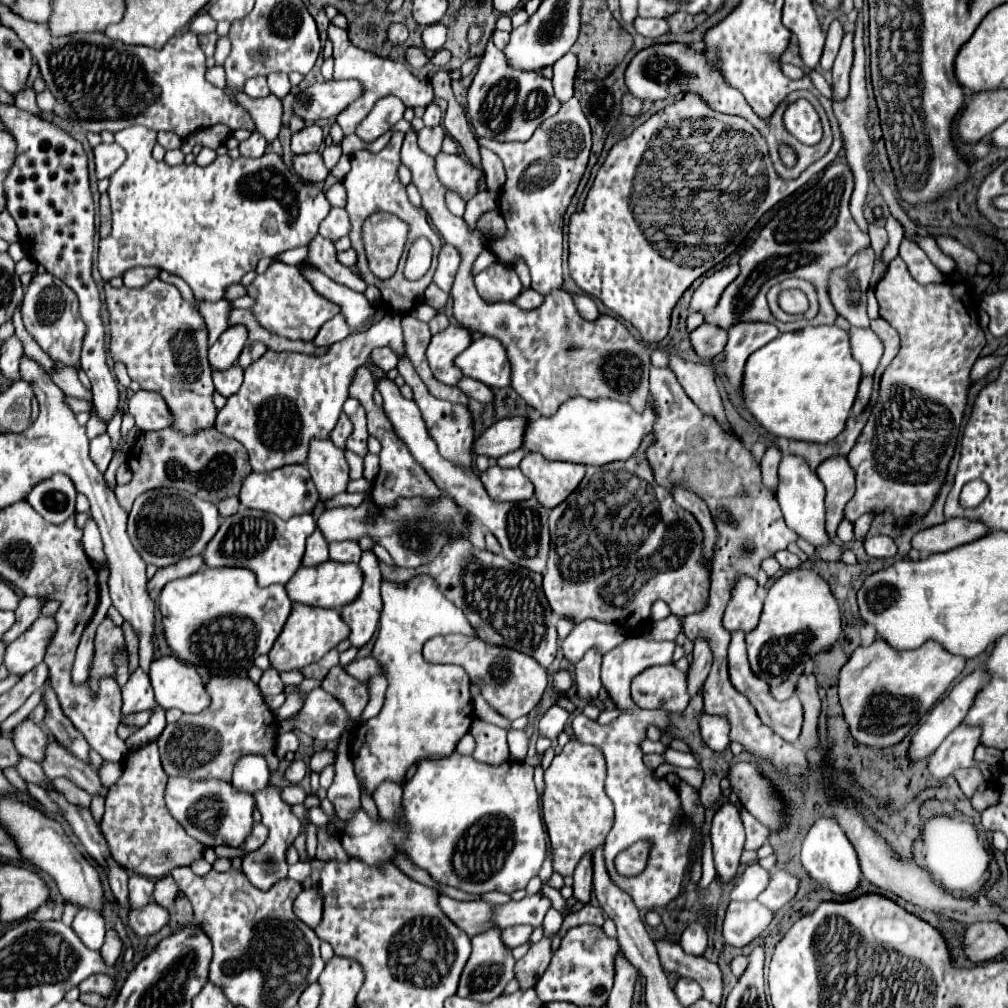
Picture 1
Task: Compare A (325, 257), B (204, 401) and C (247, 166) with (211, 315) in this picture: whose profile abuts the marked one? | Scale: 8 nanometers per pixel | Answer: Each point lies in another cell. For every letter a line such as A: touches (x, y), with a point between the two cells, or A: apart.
A: apart
B: touches (205, 325)
C: touches (210, 301)

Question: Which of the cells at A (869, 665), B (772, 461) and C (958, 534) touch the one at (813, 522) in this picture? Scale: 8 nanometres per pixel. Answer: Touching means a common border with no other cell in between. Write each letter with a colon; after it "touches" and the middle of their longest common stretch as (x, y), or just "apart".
A: apart
B: touches (778, 472)
C: apart

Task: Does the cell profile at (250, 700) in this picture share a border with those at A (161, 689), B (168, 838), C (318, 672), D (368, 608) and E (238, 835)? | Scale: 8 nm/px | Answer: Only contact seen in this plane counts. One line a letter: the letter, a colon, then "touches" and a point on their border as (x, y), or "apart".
A: touches (206, 706)
B: touches (160, 760)
C: apart
D: apart
E: touches (200, 780)

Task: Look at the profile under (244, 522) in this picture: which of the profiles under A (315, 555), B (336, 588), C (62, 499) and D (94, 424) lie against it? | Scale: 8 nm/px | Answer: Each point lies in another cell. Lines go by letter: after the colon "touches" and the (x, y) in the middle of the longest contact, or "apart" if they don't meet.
A: touches (304, 546)
B: touches (292, 576)
C: apart
D: apart

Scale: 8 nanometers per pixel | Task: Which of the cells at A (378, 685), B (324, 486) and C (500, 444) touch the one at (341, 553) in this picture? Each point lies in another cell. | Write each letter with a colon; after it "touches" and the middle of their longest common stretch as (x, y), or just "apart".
A: apart
B: apart
C: apart

